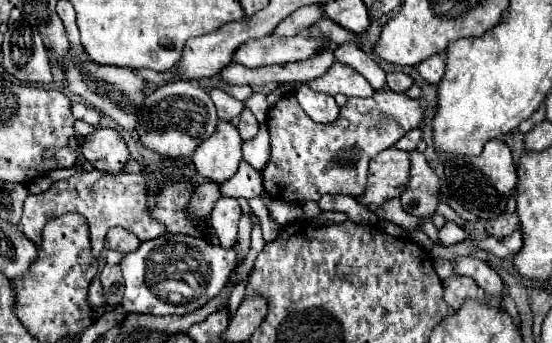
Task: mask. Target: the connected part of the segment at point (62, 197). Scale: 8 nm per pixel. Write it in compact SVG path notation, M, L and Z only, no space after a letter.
M93 168L91 172L83 172L83 170L75 172L69 180L53 182L47 192L41 192L37 196L27 196L19 226L23 234L35 246L39 246L45 224L67 212L75 212L87 218L89 234L91 234L91 250L95 258L101 256L103 246L105 246L105 234L113 226L123 226L125 230L133 232L139 240L153 240L165 234L163 226L159 226L159 222L155 222L147 214L147 186L141 174L123 174L123 172L111 174L111 172L103 172L97 168Z

